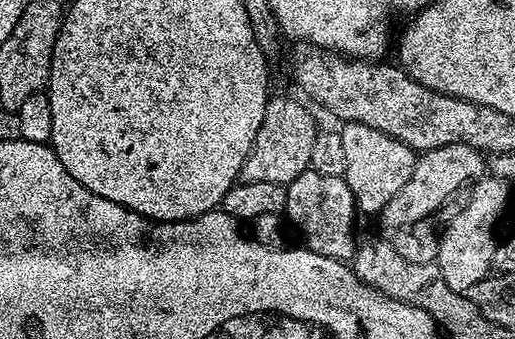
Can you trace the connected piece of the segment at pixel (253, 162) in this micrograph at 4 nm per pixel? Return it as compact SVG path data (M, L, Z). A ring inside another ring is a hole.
M272 96L267 103L261 131L257 131L257 139L253 139L253 147L243 164L242 180L249 183L277 183L286 187L308 169L316 132L317 124L301 102L291 97Z

